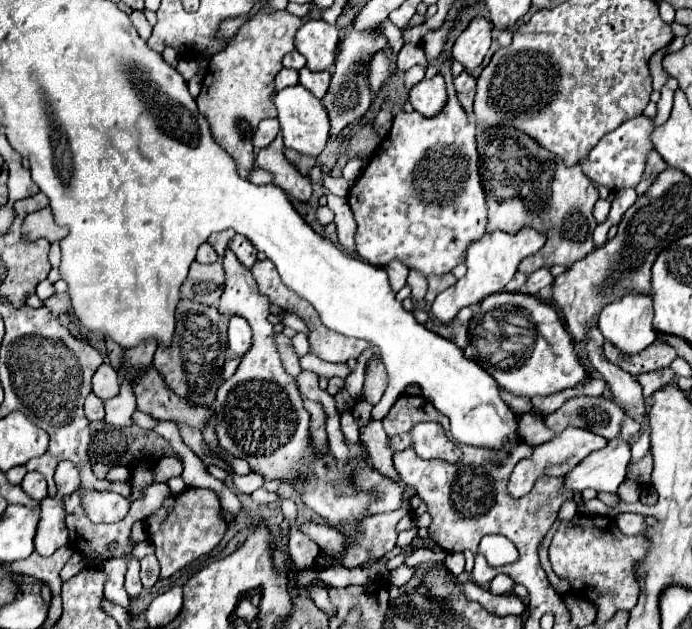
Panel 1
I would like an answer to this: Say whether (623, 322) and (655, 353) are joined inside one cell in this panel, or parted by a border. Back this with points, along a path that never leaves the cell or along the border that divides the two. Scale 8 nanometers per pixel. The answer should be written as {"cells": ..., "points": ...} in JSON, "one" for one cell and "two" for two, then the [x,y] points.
{"cells":"two","points":[[605,341],[610,341],[620,352],[629,355],[638,354],[638,352],[642,352],[644,348],[657,341]]}

